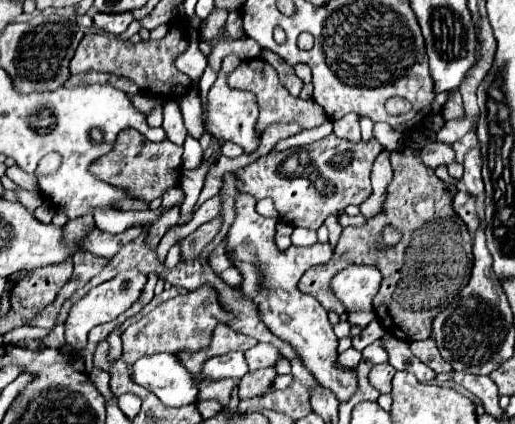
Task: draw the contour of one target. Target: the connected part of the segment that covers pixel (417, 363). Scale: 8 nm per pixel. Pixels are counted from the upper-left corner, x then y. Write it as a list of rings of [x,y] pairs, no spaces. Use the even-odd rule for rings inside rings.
[[[388,333],[380,341],[382,341],[384,349],[388,351],[388,357],[390,357],[390,363],[392,363],[394,369],[398,369],[398,371],[410,371],[422,383],[428,383],[428,381],[432,381],[436,377],[436,371],[432,371],[418,357],[412,355],[410,345],[406,341],[400,341],[396,337],[390,337]]]

